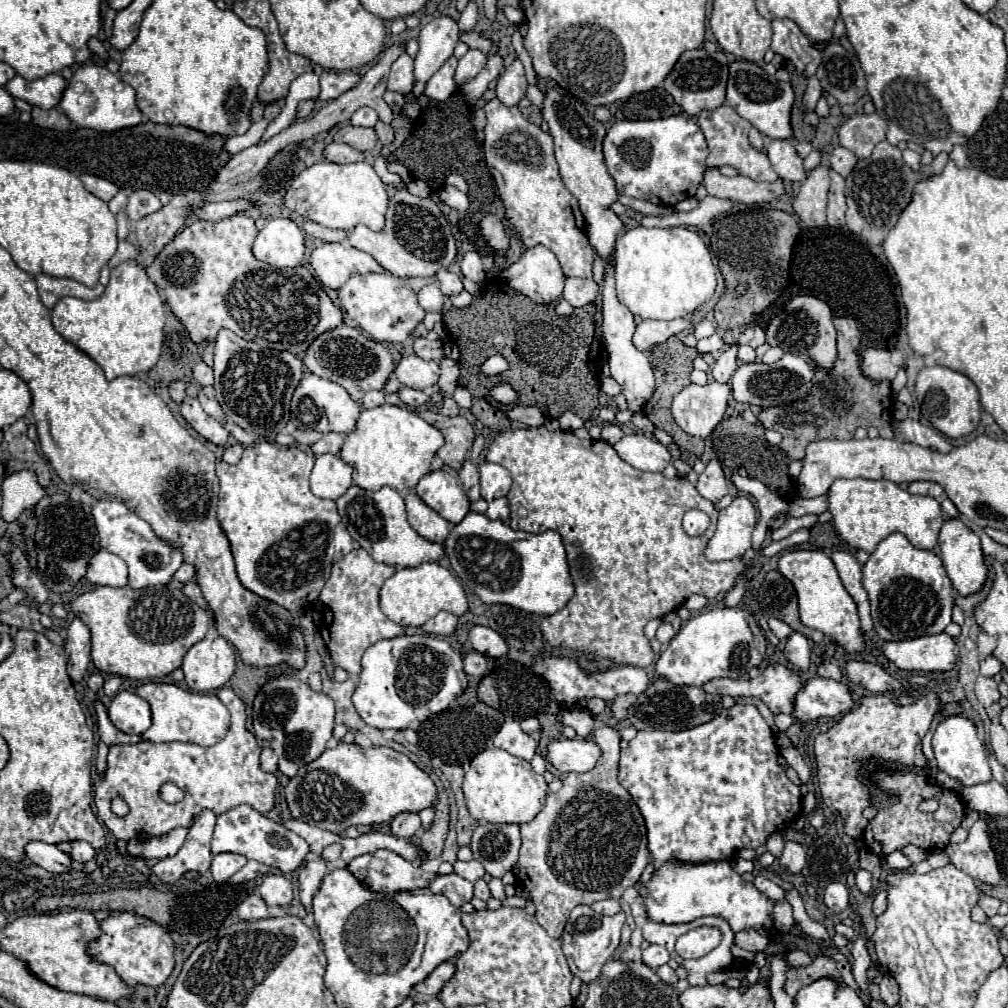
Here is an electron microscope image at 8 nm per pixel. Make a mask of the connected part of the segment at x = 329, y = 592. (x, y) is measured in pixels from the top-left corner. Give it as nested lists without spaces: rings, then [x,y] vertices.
[[[356,549],[334,563],[328,581],[320,591],[320,601],[325,611],[322,637],[332,663],[336,667],[342,667],[348,675],[360,673],[362,653],[370,645],[374,645],[380,639],[392,639],[406,633],[404,625],[392,623],[380,611],[380,587],[394,573],[396,567],[376,563],[364,549]]]

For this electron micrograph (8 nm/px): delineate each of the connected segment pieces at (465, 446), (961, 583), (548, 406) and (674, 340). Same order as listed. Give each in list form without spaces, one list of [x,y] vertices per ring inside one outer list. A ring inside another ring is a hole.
[[[422,411],[420,413],[430,425],[434,425],[436,429],[442,431],[446,445],[442,449],[438,449],[438,457],[452,469],[460,469],[462,463],[466,461],[466,455],[474,443],[474,427],[460,415],[456,417],[444,417],[440,413],[432,413],[432,411]]]
[[[948,519],[940,531],[940,537],[938,537],[938,555],[944,563],[944,569],[952,581],[952,587],[962,595],[962,597],[968,597],[972,593],[978,593],[984,583],[986,583],[986,577],[988,577],[988,567],[986,567],[986,561],[984,561],[984,553],[980,549],[980,537],[970,531],[960,519]]]
[[[492,279],[484,283],[482,295],[474,297],[472,305],[466,309],[452,307],[444,311],[444,323],[448,325],[450,339],[458,343],[460,347],[460,379],[458,385],[466,387],[474,399],[490,399],[490,389],[498,383],[510,385],[518,393],[520,405],[534,405],[542,411],[544,417],[556,419],[564,411],[574,411],[582,421],[588,421],[592,411],[598,407],[600,397],[600,375],[598,375],[598,343],[600,339],[600,327],[598,327],[598,313],[600,309],[596,305],[586,305],[576,309],[570,317],[560,317],[554,311],[554,305],[538,305],[532,303],[522,293],[514,291],[504,283],[504,279]],[[500,353],[510,363],[508,371],[496,377],[486,377],[480,373],[480,365]]]
[[[670,337],[666,343],[662,343],[660,347],[654,347],[652,349],[652,367],[654,367],[654,377],[656,377],[656,389],[652,393],[652,397],[644,403],[642,407],[642,413],[658,427],[658,429],[664,429],[668,431],[674,441],[680,445],[680,449],[684,451],[690,451],[694,453],[696,457],[700,457],[704,453],[704,441],[700,437],[692,437],[684,431],[680,431],[680,427],[676,427],[676,423],[672,423],[672,413],[670,413],[670,405],[672,405],[672,399],[674,395],[678,395],[684,387],[690,385],[690,371],[692,371],[692,361],[700,357],[700,353],[696,349],[690,349],[690,347],[684,347],[682,341],[678,337]]]

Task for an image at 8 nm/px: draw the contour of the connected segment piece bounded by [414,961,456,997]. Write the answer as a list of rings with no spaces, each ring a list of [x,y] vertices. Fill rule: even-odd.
[[[446,961],[446,963],[442,963],[442,965],[438,965],[438,967],[436,967],[428,977],[426,977],[426,981],[420,983],[420,985],[416,985],[414,989],[416,989],[418,993],[426,993],[426,995],[436,997],[436,995],[442,991],[444,983],[446,983],[454,973],[456,973],[454,963]]]

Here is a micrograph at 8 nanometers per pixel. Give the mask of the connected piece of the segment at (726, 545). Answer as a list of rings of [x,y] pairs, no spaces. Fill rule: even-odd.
[[[736,497],[728,507],[720,509],[716,533],[714,533],[714,537],[708,541],[708,545],[704,549],[706,559],[708,561],[728,561],[728,559],[742,557],[746,553],[746,549],[750,549],[750,537],[752,537],[754,527],[756,527],[756,507],[754,507],[752,499]]]

